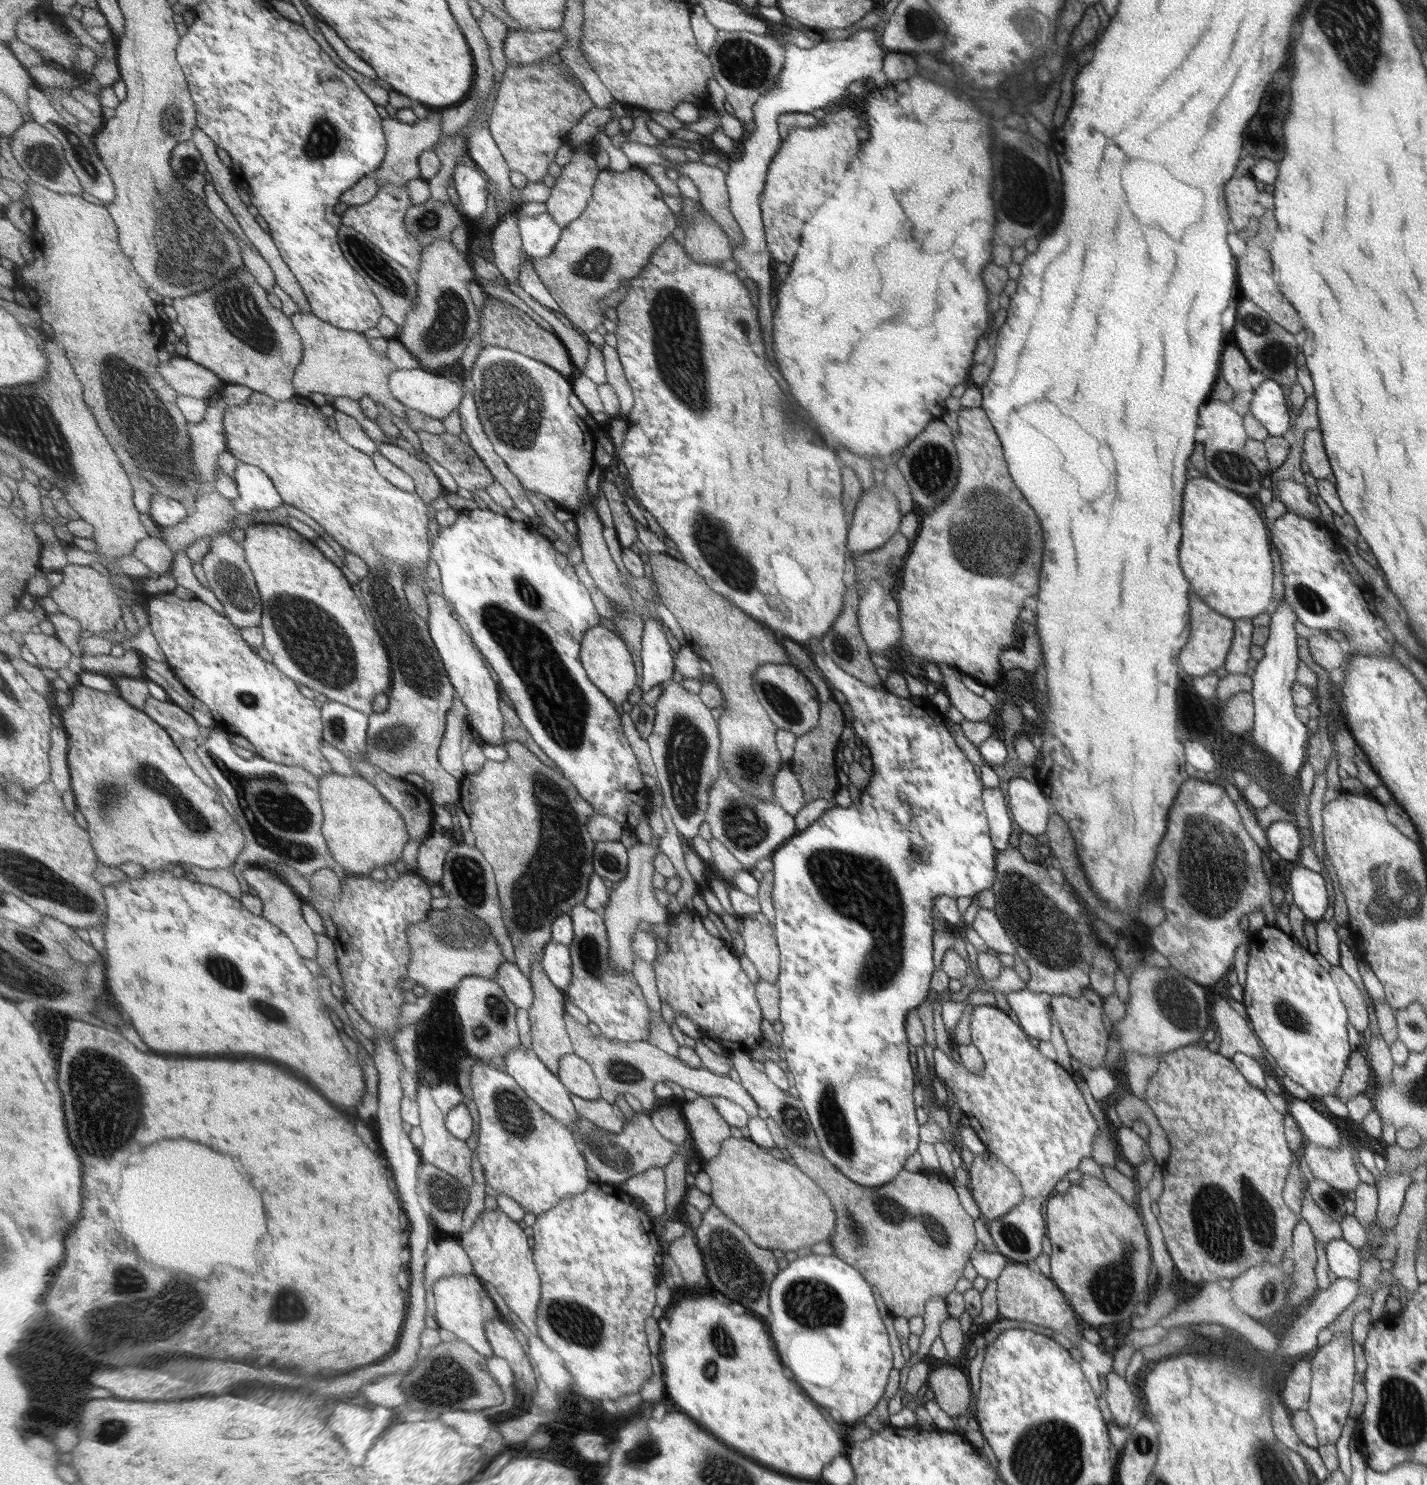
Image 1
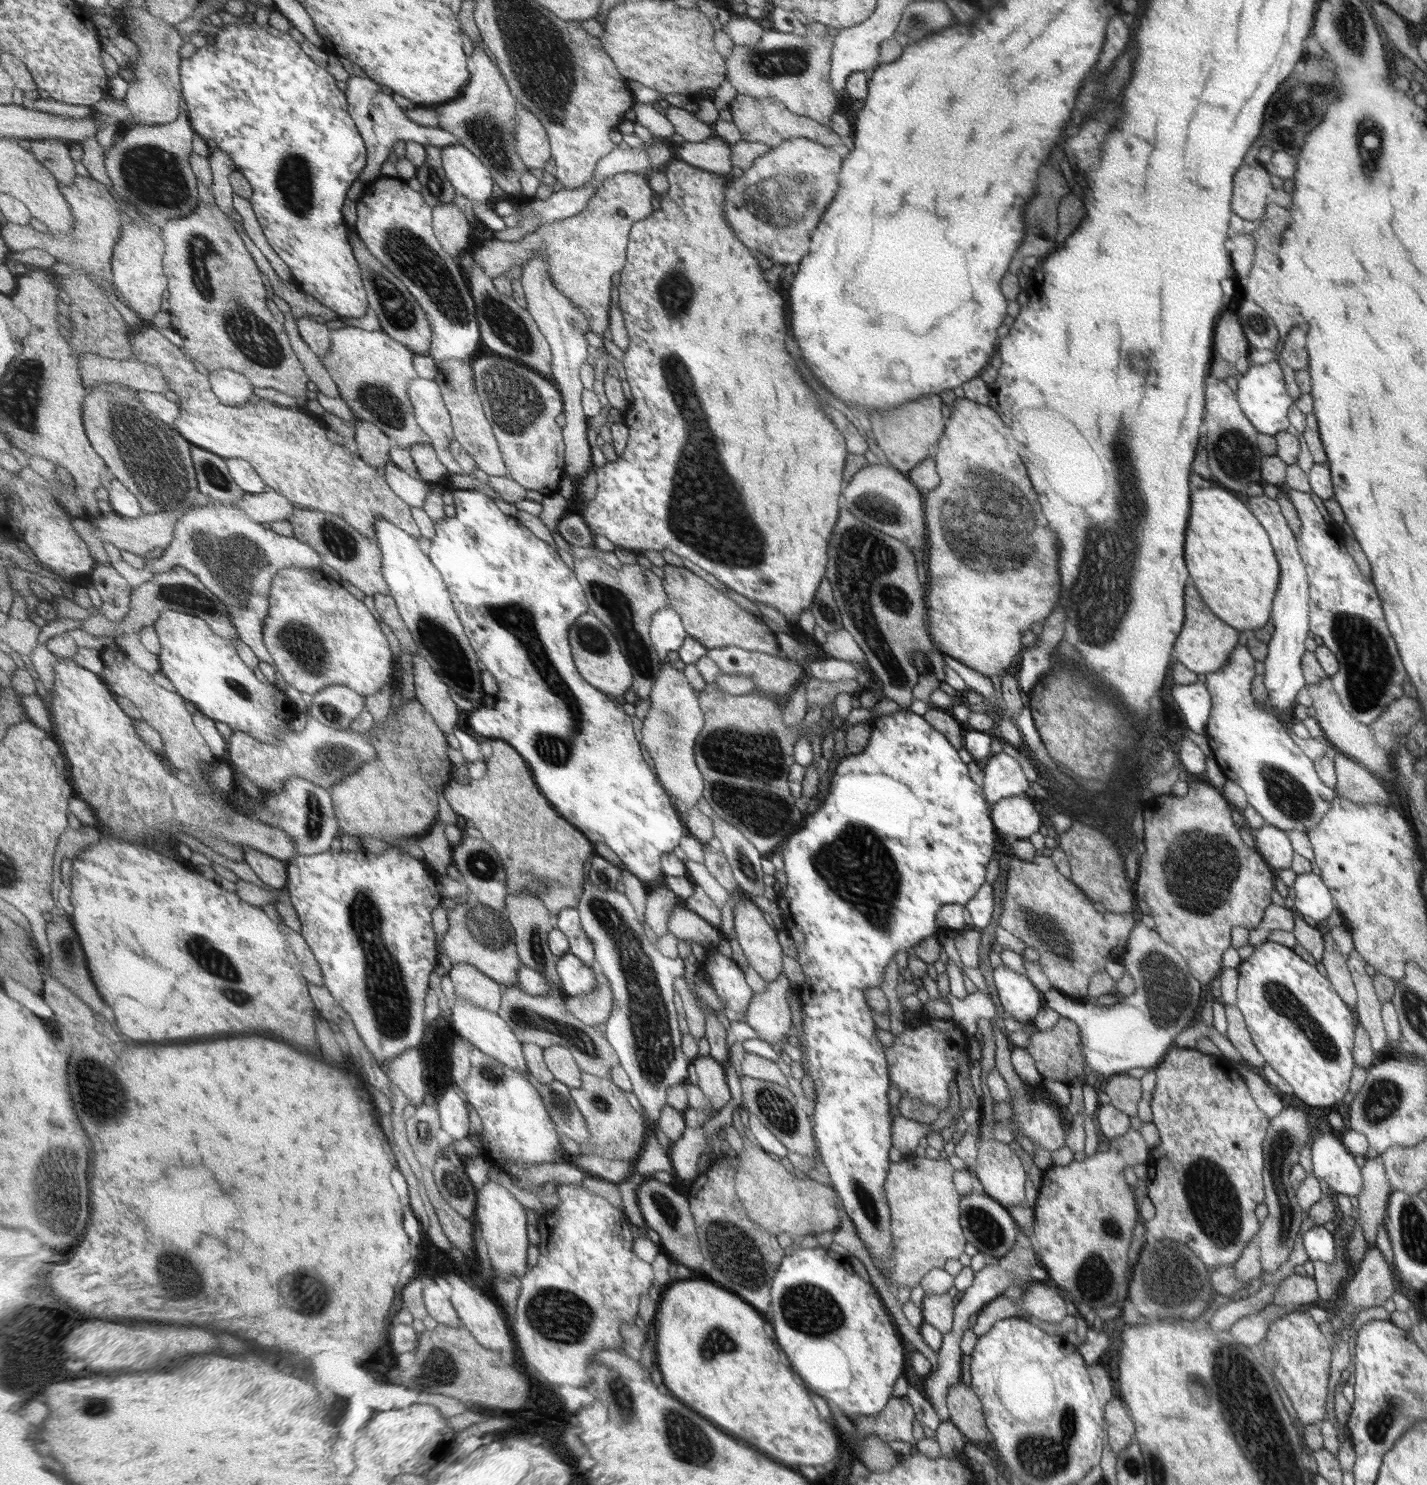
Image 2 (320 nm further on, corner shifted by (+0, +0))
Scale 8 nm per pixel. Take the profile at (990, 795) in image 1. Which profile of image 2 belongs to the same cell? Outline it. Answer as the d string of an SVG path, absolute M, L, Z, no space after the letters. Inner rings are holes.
M1006 753L991 754L982 763L982 772L983 795L986 795L991 808L1003 798L1024 795L1027 790L1026 775L1017 761Z

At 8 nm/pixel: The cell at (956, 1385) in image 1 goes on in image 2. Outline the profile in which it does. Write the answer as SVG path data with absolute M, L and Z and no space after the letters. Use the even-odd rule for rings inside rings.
M953 1385L946 1394L948 1420L969 1442L985 1443L989 1440L988 1428L983 1422L982 1404L975 1398L970 1386Z

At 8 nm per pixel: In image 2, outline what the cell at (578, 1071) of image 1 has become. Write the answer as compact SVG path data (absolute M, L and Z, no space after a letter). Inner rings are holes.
M553 1045L544 1048L546 1063L556 1080L566 1084L570 1089L581 1088L582 1071L570 1048Z

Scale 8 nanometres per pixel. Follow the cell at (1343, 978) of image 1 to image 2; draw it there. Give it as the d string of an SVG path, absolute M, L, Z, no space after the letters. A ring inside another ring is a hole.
M1319 930L1319 935L1323 939L1323 954L1319 961L1325 968L1327 978L1334 985L1334 990L1338 991L1339 998L1342 998L1343 1002L1347 1003L1347 1006L1352 1006L1353 1008L1356 1003L1356 990L1354 989L1346 960L1343 959L1341 951L1328 932Z

